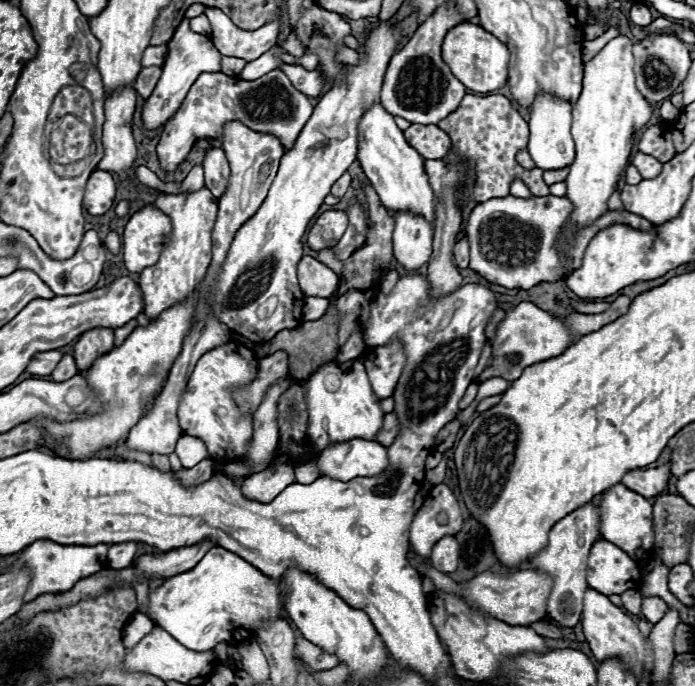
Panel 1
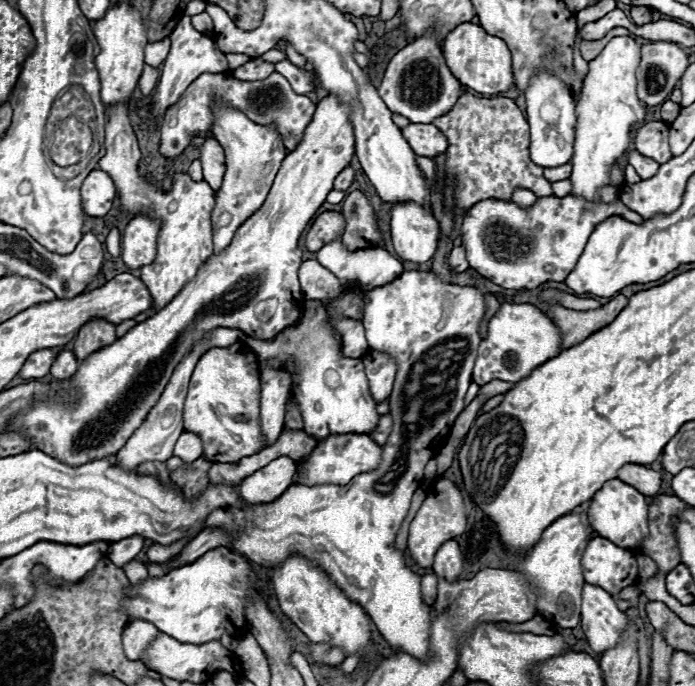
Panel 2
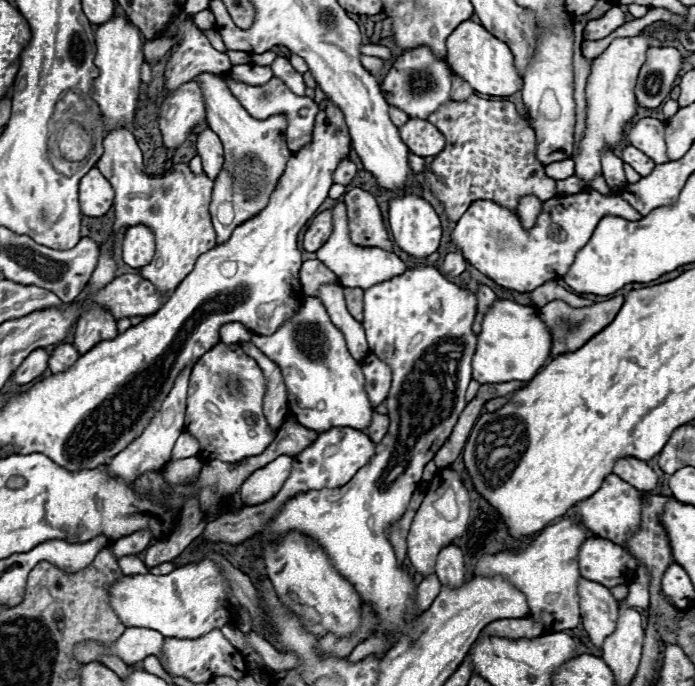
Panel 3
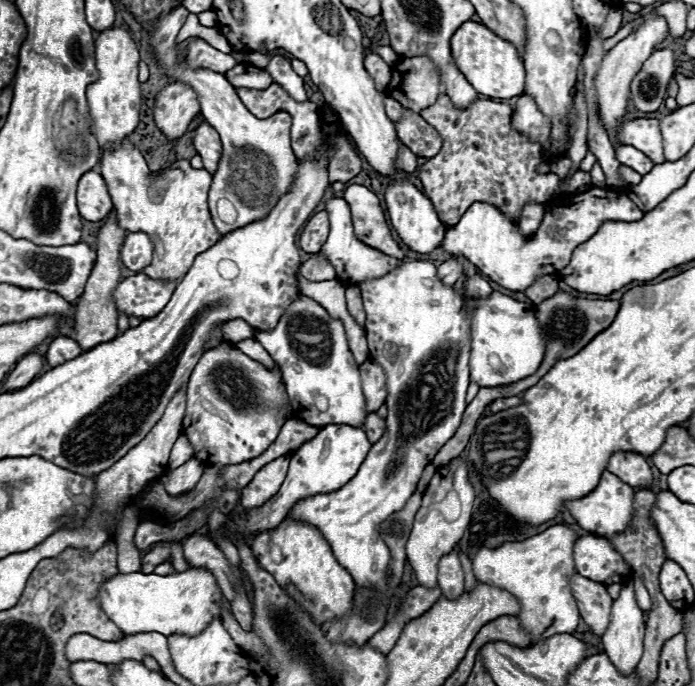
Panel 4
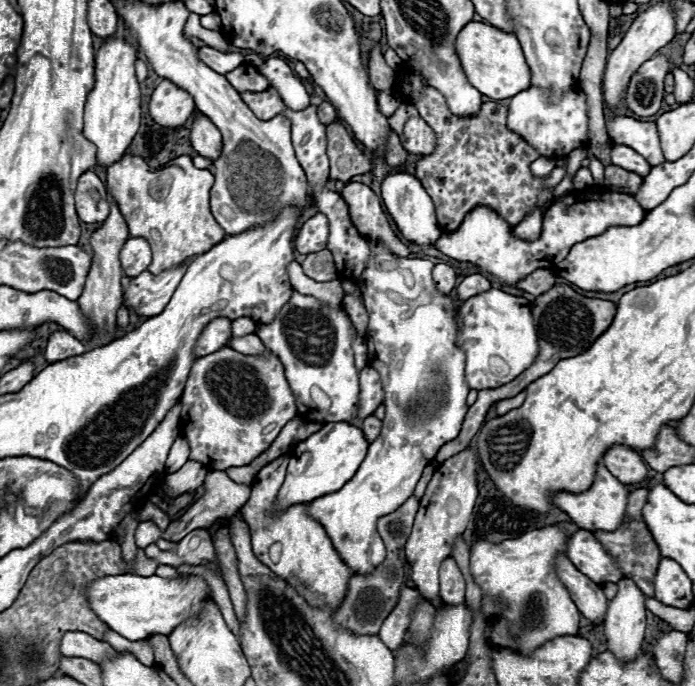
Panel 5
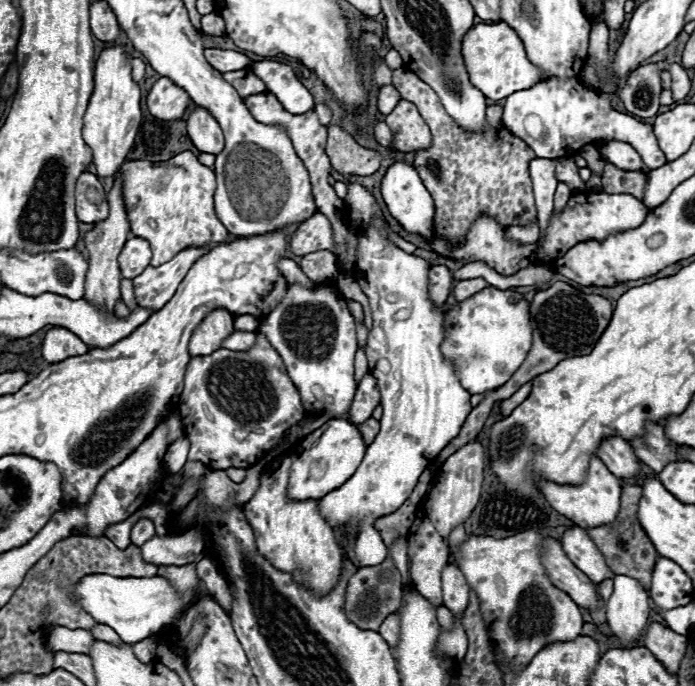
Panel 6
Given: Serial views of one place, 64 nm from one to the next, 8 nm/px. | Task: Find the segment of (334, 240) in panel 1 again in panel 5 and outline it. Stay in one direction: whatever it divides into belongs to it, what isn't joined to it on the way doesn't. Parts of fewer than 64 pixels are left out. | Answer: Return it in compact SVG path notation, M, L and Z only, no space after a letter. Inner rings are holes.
M316 214L310 220L302 224L302 228L296 234L294 248L300 254L312 254L324 250L328 244L328 220L324 214Z

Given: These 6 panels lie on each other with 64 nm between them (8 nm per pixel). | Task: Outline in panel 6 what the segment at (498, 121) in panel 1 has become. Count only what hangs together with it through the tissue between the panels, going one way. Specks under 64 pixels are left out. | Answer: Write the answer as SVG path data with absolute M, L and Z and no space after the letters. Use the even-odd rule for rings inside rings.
M402 68L394 70L392 84L398 88L404 100L410 100L418 106L422 118L432 130L432 146L426 150L418 150L414 158L414 168L420 174L424 186L434 198L436 214L434 214L434 238L446 240L450 244L458 244L464 240L466 232L470 230L468 224L472 224L480 216L490 216L498 220L500 226L528 226L536 220L536 206L534 206L534 196L532 196L532 182L528 176L528 164L536 158L532 148L528 148L524 140L516 138L512 132L508 132L502 124L502 106L488 106L486 108L486 118L488 118L488 128L482 134L470 134L464 132L462 128L456 128L456 122L444 112L436 92L428 88L416 74L412 72L402 72Z

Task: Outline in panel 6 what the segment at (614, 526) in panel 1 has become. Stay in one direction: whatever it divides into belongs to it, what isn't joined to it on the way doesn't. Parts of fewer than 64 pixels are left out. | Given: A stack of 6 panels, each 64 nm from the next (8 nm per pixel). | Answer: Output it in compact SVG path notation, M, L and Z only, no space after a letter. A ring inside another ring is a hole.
M596 456L590 458L590 466L582 484L556 484L552 480L538 480L538 486L550 506L560 512L562 516L570 518L576 526L594 528L600 524L610 524L620 510L620 480L604 466L604 462Z

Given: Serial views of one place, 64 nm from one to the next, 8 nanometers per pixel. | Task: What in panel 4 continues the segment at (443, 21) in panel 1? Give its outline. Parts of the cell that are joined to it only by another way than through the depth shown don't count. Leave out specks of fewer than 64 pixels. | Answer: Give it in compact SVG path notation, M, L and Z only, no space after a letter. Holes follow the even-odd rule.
M414 56L404 58L394 66L386 94L404 108L420 112L428 104L434 104L436 96L444 94L444 86L434 64L426 56Z

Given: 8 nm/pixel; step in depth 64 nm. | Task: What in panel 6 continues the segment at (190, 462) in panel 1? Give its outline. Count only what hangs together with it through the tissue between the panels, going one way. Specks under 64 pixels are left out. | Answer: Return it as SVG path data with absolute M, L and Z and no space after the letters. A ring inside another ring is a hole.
M180 438L176 442L172 442L166 450L166 456L164 456L164 464L170 472L180 472L186 464L186 456L188 456L188 450L190 450L190 442L188 438Z

